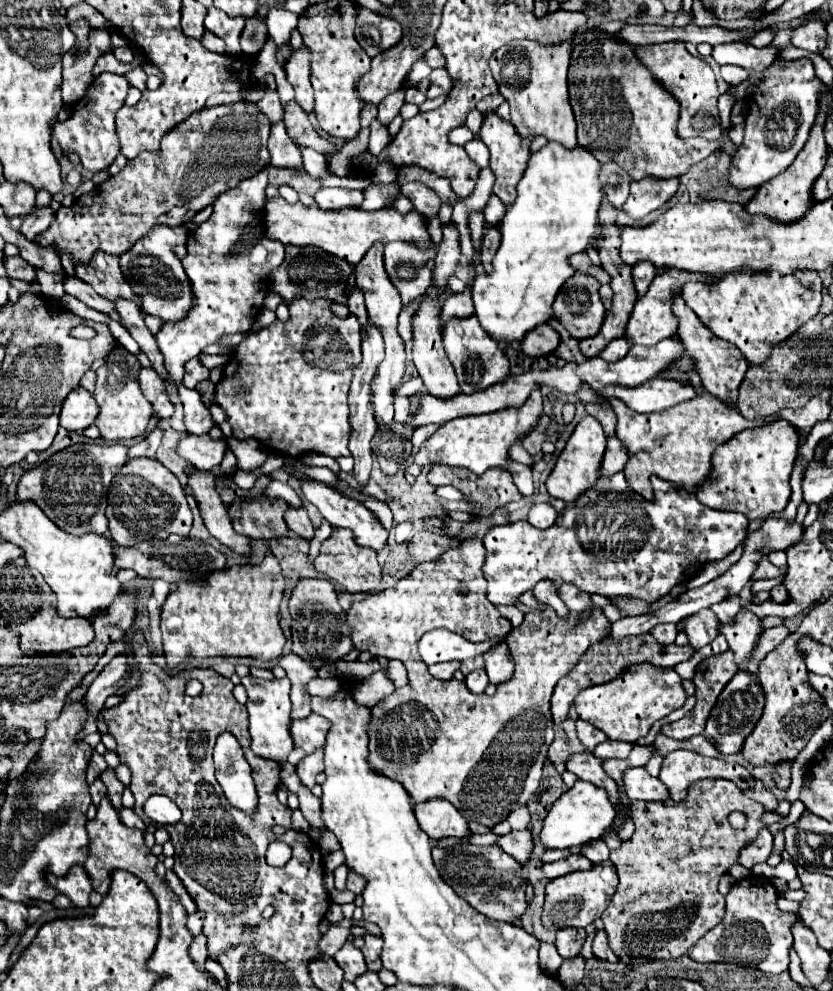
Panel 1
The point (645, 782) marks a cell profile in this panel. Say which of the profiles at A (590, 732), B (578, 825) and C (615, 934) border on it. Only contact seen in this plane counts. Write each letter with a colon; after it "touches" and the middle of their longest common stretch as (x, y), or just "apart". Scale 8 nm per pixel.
A: apart
B: apart
C: touches (650, 801)

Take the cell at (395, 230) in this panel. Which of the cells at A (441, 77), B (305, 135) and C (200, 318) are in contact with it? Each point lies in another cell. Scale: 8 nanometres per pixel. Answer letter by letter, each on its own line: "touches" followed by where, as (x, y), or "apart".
A: apart
B: apart
C: touches (265, 226)

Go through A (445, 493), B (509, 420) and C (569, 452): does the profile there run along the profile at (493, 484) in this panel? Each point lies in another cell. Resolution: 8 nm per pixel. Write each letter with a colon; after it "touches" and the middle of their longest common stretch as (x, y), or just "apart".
A: touches (454, 487)
B: touches (483, 473)
C: apart

